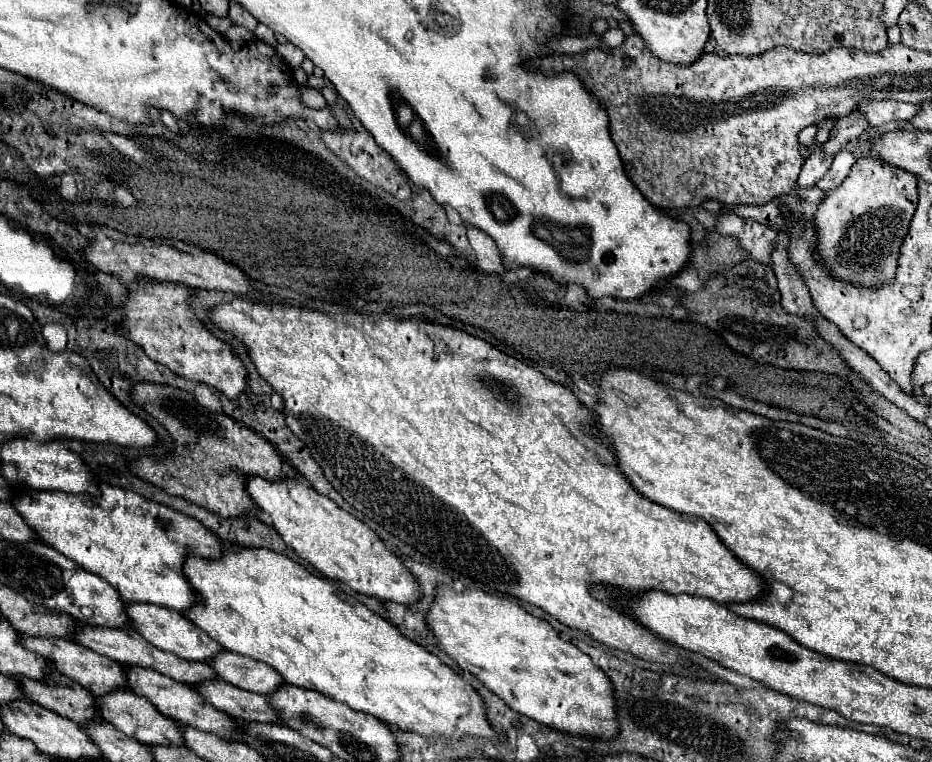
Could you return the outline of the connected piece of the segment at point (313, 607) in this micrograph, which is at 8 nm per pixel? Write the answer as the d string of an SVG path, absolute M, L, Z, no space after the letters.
M234 546L222 562L206 562L204 558L190 556L186 560L186 576L202 594L202 606L188 610L186 618L206 630L210 638L222 642L228 652L268 662L288 684L316 690L358 712L372 714L384 724L398 726L404 732L416 732L426 738L462 740L464 736L478 736L498 740L498 734L488 722L488 708L482 696L464 682L454 668L406 638L394 624L374 614L332 580L310 574L302 564L288 556L276 554L268 548Z

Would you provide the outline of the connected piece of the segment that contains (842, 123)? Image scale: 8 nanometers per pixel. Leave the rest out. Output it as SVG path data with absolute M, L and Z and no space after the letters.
M852 112L840 120L836 120L834 128L830 130L830 138L826 144L822 144L822 150L830 156L834 156L838 150L842 150L848 142L858 140L868 128L868 120L864 114Z

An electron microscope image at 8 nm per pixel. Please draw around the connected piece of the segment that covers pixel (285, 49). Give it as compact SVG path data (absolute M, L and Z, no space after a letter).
M286 42L286 44L274 44L272 48L274 48L274 52L276 52L290 68L300 68L300 64L302 64L302 60L304 60L304 54L302 54L294 44L290 44L290 42Z

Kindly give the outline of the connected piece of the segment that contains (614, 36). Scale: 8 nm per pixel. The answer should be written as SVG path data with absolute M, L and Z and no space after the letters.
M610 28L606 34L604 34L604 42L612 48L620 48L624 44L624 32L620 28Z

